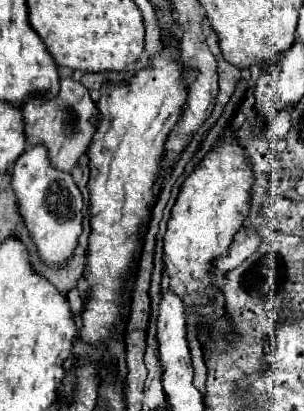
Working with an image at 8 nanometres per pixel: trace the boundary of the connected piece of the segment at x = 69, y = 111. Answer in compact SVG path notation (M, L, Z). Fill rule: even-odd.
M70 79L60 81L60 93L50 99L30 99L22 107L22 119L24 119L24 137L26 145L44 145L50 157L50 165L58 171L72 173L84 153L88 153L88 145L92 141L92 135L96 131L96 123L92 121L98 117L100 111L96 109L96 103L90 99L88 89Z

